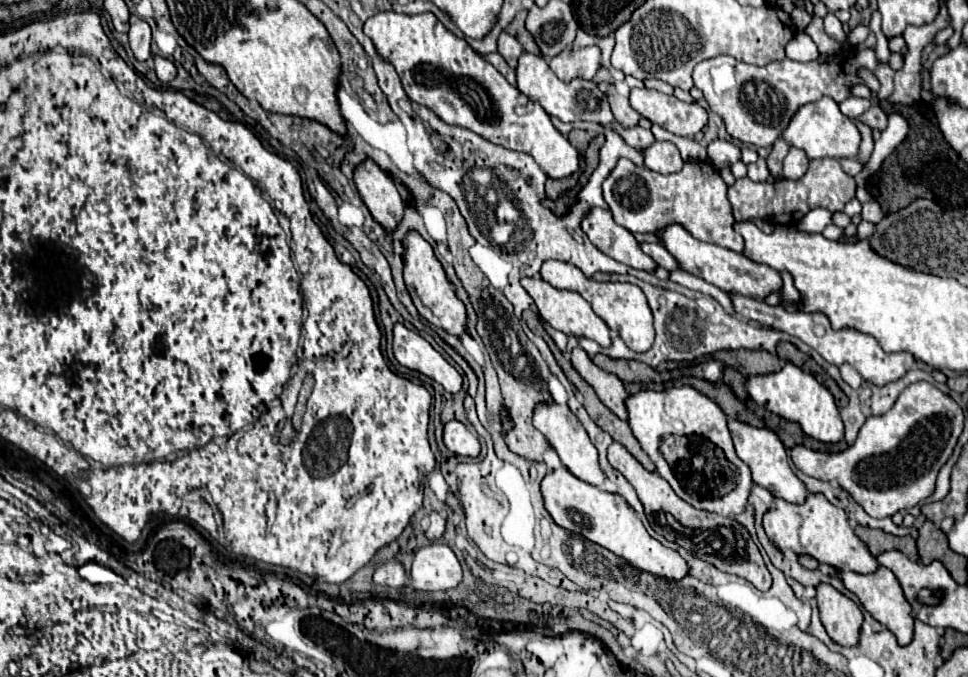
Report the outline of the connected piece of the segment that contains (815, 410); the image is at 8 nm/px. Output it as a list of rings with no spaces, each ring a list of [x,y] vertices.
[[[787,361],[783,369],[773,375],[753,375],[753,379],[747,377],[747,391],[757,405],[765,405],[779,417],[799,423],[805,435],[823,443],[837,443],[843,439],[843,421],[833,395],[811,373],[801,371],[797,365]]]

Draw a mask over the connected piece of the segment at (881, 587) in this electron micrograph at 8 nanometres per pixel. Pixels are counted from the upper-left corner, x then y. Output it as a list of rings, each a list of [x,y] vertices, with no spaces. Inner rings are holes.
[[[879,565],[879,569],[871,575],[861,575],[861,573],[853,573],[853,571],[835,571],[835,575],[843,581],[843,585],[851,593],[855,593],[859,597],[859,601],[873,615],[873,619],[877,619],[883,627],[887,627],[897,637],[899,645],[907,645],[913,639],[911,605],[905,601],[905,597],[901,593],[901,585],[897,583],[897,577],[887,567]]]

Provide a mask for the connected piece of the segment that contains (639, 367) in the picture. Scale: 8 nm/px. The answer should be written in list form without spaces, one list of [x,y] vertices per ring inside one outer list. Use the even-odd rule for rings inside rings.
[[[597,353],[593,357],[593,363],[599,365],[601,369],[617,375],[623,383],[649,383],[649,381],[659,381],[659,373],[645,365],[645,363],[639,363],[639,361],[633,361],[633,359],[611,359],[603,353]]]

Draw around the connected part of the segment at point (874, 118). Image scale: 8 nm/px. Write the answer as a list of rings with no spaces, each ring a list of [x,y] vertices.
[[[873,103],[873,105],[861,115],[861,121],[867,123],[869,127],[873,127],[873,129],[879,129],[879,131],[887,129],[887,113],[885,113],[877,103]]]

